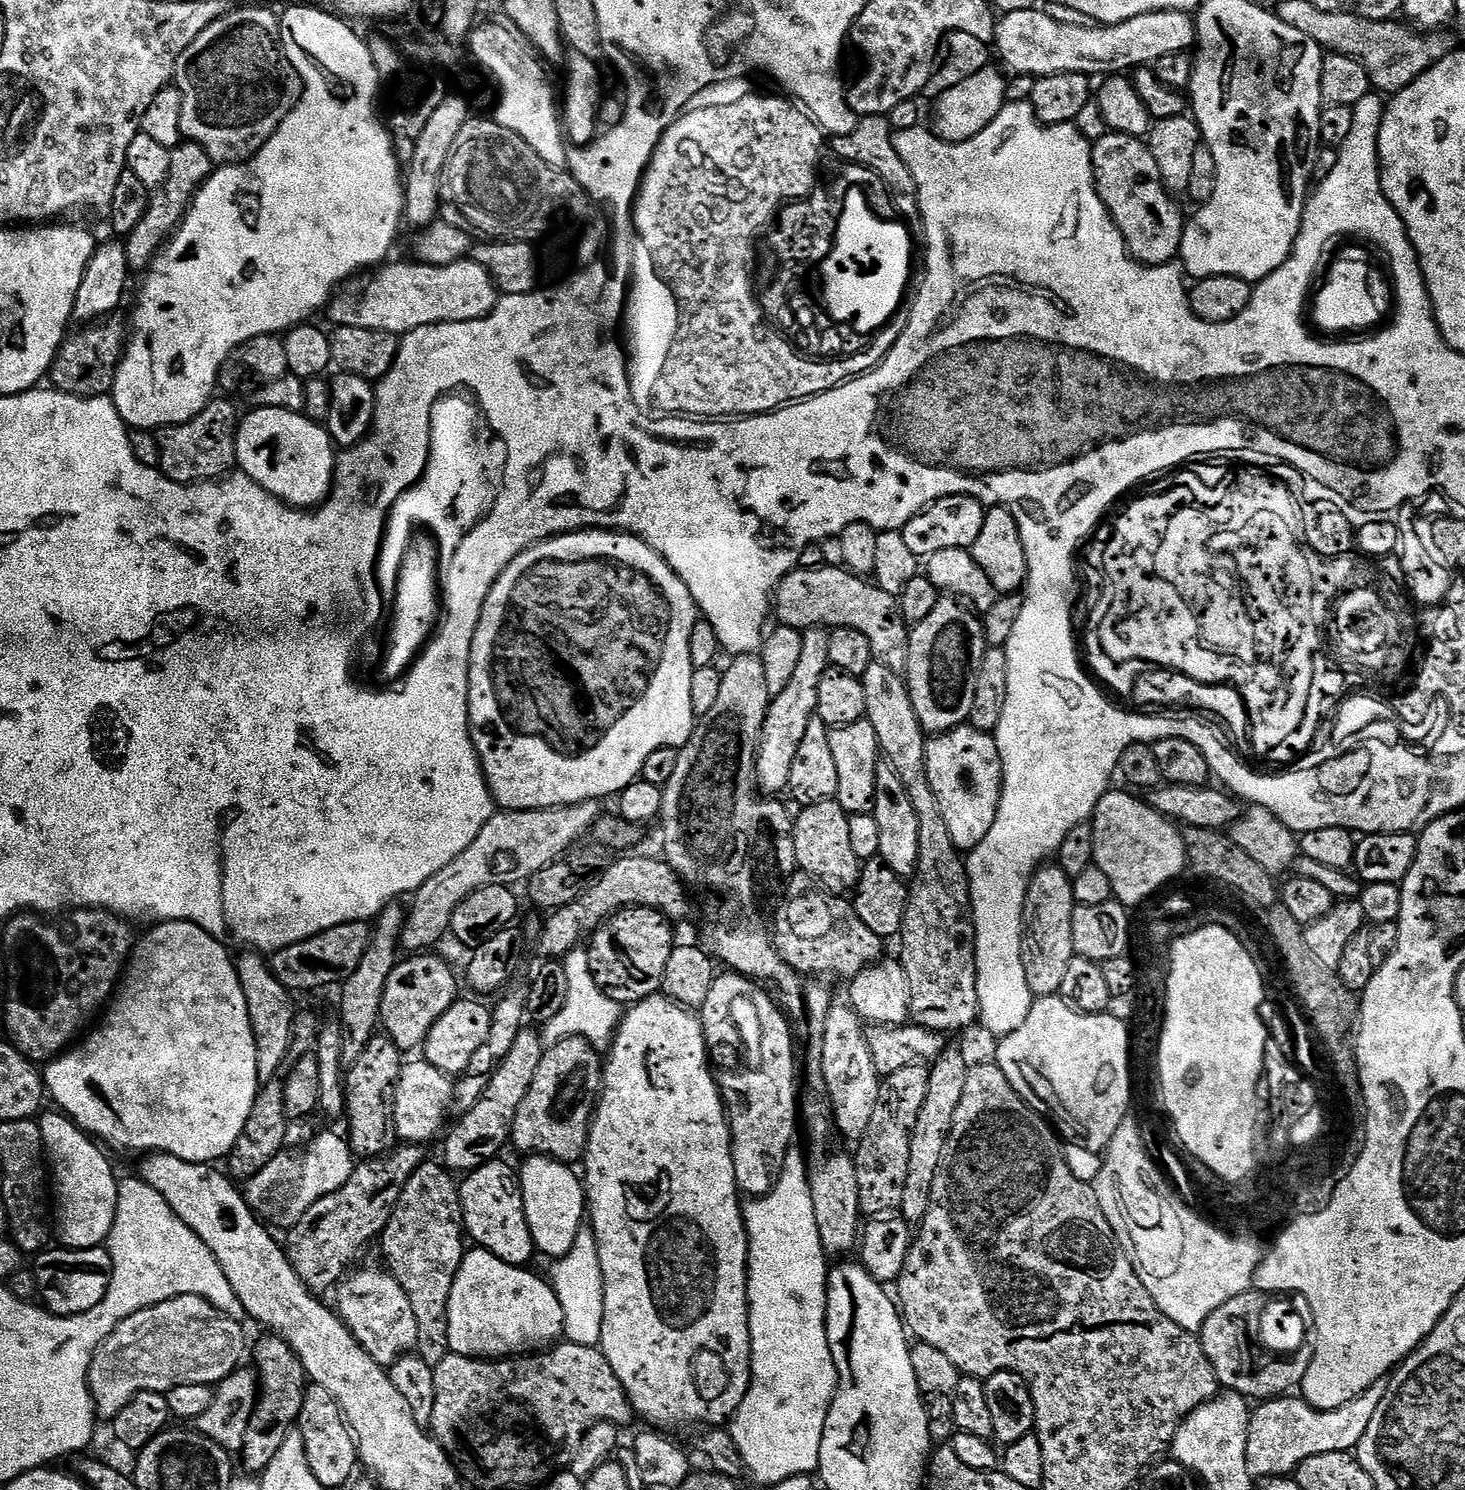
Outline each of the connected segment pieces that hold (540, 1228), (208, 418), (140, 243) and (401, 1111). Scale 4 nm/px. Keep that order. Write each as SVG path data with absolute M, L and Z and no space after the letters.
M529 1155L524 1165L519 1165L518 1175L520 1178L520 1189L522 1190L522 1198L526 1206L526 1218L528 1225L533 1230L532 1237L536 1243L536 1251L542 1257L552 1256L551 1258L559 1258L565 1256L570 1250L570 1246L574 1246L574 1238L578 1238L578 1234L586 1224L586 1197L584 1195L584 1181L579 1175L572 1173L573 1169L567 1164L560 1163L559 1160L551 1160L549 1156Z
M213 398L194 418L159 429L155 433L160 451L158 471L179 484L202 484L229 475L237 467L236 431L241 419L230 401Z
M181 142L177 148L170 151L170 172L166 174L166 182L160 189L151 193L148 201L148 209L142 214L142 220L138 226L126 237L124 249L128 255L129 269L147 269L156 259L156 253L164 247L173 231L180 226L188 208L192 205L192 197L200 188L200 185L212 175L214 165L210 154L202 150L202 146L191 142Z
M417 1058L413 1064L405 1063L401 1067L400 1081L396 1083L394 1103L390 1108L392 1127L395 1128L397 1137L401 1141L421 1146L427 1145L427 1140L441 1135L445 1127L444 1119L447 1118L448 1111L453 1111L453 1108L454 1084L442 1070L438 1070L423 1058Z

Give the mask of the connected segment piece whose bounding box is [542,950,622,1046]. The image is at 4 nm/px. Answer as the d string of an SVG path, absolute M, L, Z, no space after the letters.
M584 950L569 952L563 957L564 973L566 974L566 1002L550 1022L543 1025L542 1036L549 1045L566 1040L571 1036L583 1036L593 1046L607 1045L615 1033L616 1025L622 1015L621 1009L606 994L598 990L594 978L588 969L588 953Z

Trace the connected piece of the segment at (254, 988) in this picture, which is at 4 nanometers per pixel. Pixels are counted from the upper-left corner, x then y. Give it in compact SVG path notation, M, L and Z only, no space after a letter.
M244 950L241 952L244 953L242 953L240 957L237 955L234 963L236 966L236 973L240 979L240 985L242 986L242 994L248 1003L248 1017L250 1018L252 1033L256 1039L257 1072L260 1075L261 1081L265 1082L274 1078L279 1067L282 1066L282 1060L286 1056L287 1048L291 1044L292 1023L294 1022L297 1009L292 1006L292 1000L294 1000L293 993L283 988L281 984L276 981L275 976L272 974L269 961L255 950Z

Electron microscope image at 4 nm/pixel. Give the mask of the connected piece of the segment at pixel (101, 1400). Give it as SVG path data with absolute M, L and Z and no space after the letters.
M175 1296L153 1308L138 1310L126 1318L113 1332L105 1335L102 1346L94 1354L88 1371L88 1390L92 1393L92 1402L97 1417L101 1421L111 1422L116 1415L139 1392L162 1392L167 1394L174 1386L194 1386L195 1384L217 1385L229 1374L241 1367L240 1355L244 1352L244 1332L241 1321L231 1320L201 1296Z

